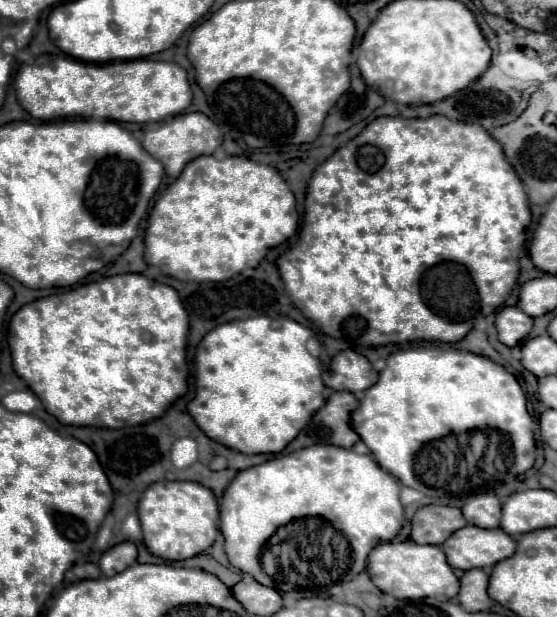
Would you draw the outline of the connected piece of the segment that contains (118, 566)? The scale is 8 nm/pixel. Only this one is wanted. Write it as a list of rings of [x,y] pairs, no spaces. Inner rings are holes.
[[[121,542],[121,544],[109,548],[107,552],[103,552],[99,566],[101,566],[101,572],[105,576],[113,576],[113,574],[119,574],[121,570],[129,568],[135,562],[137,562],[135,544],[133,542]]]

